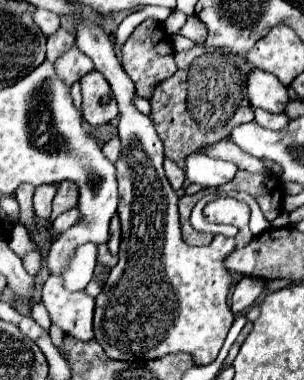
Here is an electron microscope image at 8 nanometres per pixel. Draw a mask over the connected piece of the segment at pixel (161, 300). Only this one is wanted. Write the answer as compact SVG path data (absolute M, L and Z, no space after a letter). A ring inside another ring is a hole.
M85 16L75 18L75 44L81 52L85 52L93 64L95 70L99 70L107 82L113 88L113 94L119 104L119 138L121 138L121 156L115 162L117 168L117 180L119 180L119 218L121 218L121 250L119 250L119 262L111 270L103 292L97 296L95 306L95 320L93 320L93 332L95 340L103 346L105 354L111 360L157 360L167 354L187 352L193 356L197 364L209 364L219 354L219 348L223 346L223 340L233 324L233 312L227 306L227 292L231 284L231 274L223 266L223 258L235 250L239 244L247 244L253 234L245 226L239 230L235 238L215 236L211 244L207 246L187 246L181 238L181 226L179 226L179 212L177 212L177 192L171 188L169 180L163 172L163 144L147 116L137 112L133 108L133 94L135 86L131 84L131 78L123 72L117 56L115 46L111 38L103 32L99 24Z

